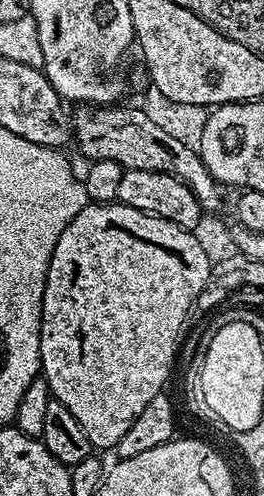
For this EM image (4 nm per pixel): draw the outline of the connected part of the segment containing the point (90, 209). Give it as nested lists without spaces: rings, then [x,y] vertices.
[[[97,203],[87,204],[86,208],[64,227],[64,235],[56,243],[56,251],[52,251],[52,259],[48,263],[48,275],[44,283],[44,299],[42,300],[42,322],[40,323],[40,359],[42,367],[41,376],[46,378],[50,388],[51,398],[59,401],[80,423],[84,435],[88,435],[88,443],[95,450],[113,450],[124,439],[128,427],[136,423],[136,415],[156,399],[156,395],[163,392],[167,387],[166,380],[174,369],[174,356],[178,353],[178,336],[186,325],[186,316],[190,308],[195,308],[200,291],[205,287],[207,279],[210,278],[211,263],[203,248],[197,243],[191,230],[180,227],[163,217],[154,217],[139,209],[133,209],[121,203],[99,205]]]

